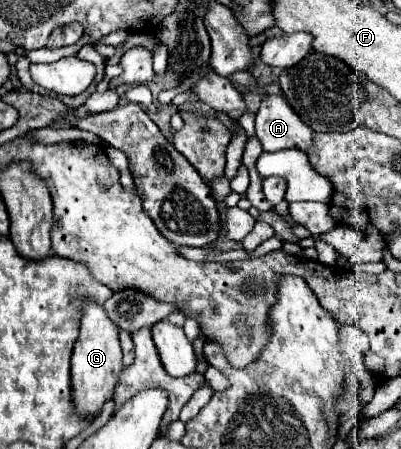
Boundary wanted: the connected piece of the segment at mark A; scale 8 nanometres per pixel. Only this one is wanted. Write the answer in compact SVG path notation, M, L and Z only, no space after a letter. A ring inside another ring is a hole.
M283 95L263 97L255 115L255 131L264 151L299 149L309 153L313 147L313 129L291 111Z

